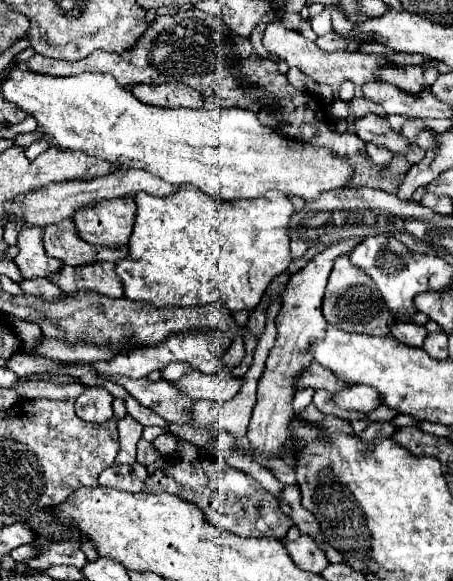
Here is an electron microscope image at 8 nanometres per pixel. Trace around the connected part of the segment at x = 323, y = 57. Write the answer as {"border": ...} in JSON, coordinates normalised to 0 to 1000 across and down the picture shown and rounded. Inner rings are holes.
{"border":[[[616,34],[598,38],[585,48],[585,62],[581,62],[581,79],[598,90],[611,93],[616,103],[629,103],[638,114],[660,117],[664,124],[673,124],[678,131],[687,131],[695,141],[704,145],[726,145],[740,151],[740,158],[748,158],[753,145],[762,138],[779,141],[784,151],[801,151],[810,141],[832,141],[837,134],[837,117],[859,117],[872,114],[868,103],[850,100],[850,96],[828,96],[828,93],[801,93],[801,90],[713,90],[709,83],[700,83],[695,72],[669,65],[660,55],[651,52],[634,52]]]}

